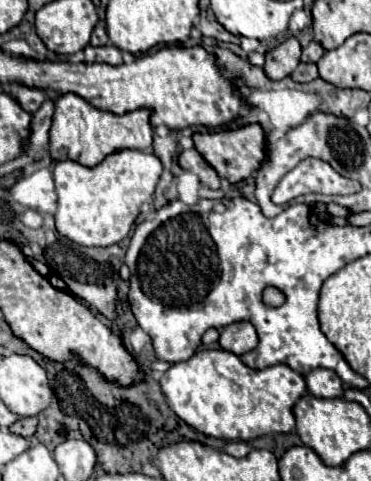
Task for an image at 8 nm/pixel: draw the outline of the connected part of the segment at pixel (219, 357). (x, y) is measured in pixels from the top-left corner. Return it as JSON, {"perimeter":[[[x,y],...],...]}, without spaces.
{"perimeter":[[[197,351],[191,359],[173,363],[161,377],[161,389],[169,407],[197,431],[227,439],[251,441],[273,433],[291,433],[295,429],[293,405],[309,391],[303,375],[287,365],[271,365],[261,371],[241,363],[229,351]]]}

